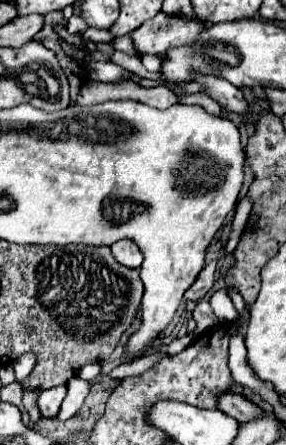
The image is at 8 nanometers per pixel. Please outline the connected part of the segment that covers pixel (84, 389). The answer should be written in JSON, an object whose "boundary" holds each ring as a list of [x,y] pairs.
{"boundary":[[[74,376],[70,382],[68,382],[68,394],[60,406],[60,412],[58,412],[58,420],[68,420],[72,418],[84,404],[86,396],[90,394],[90,388],[92,384],[88,380],[82,380],[80,376]]]}

